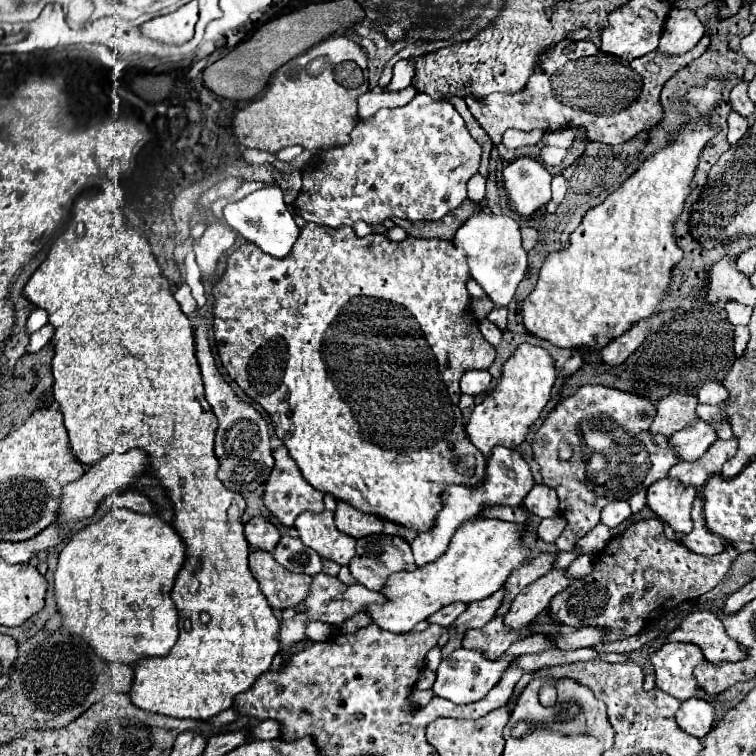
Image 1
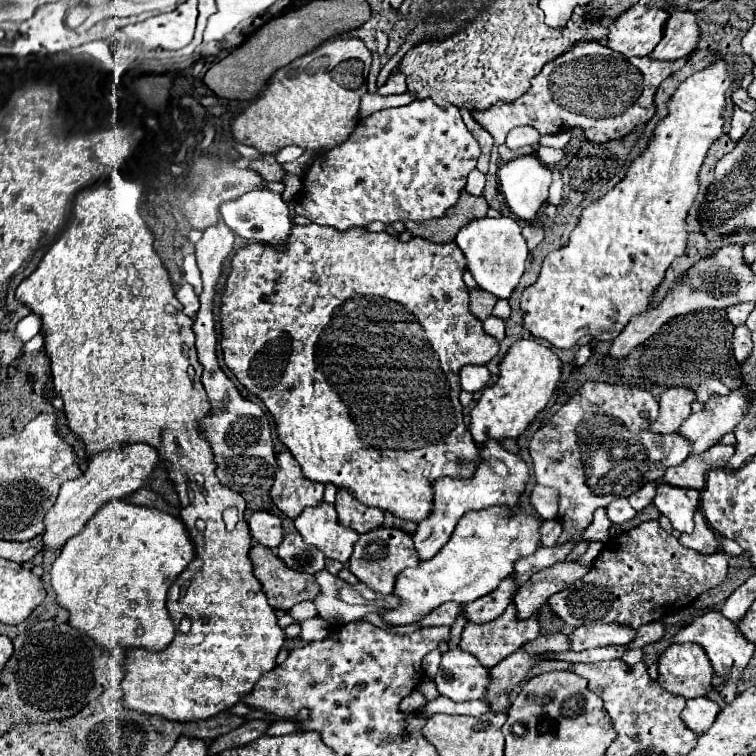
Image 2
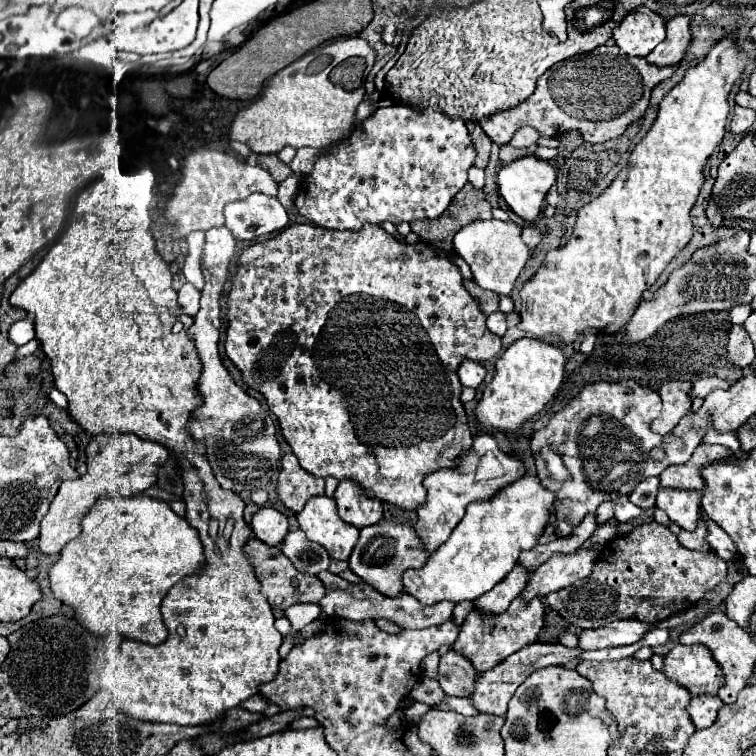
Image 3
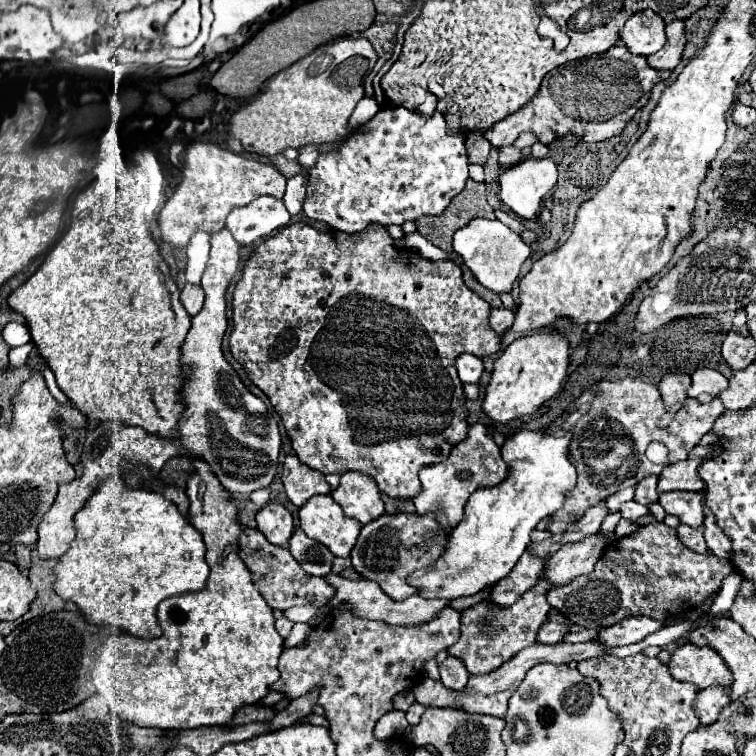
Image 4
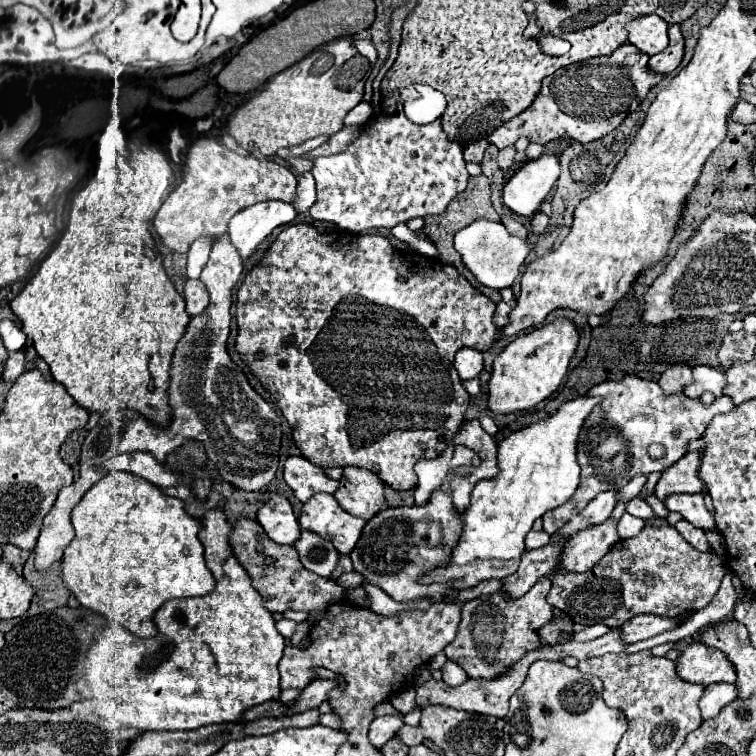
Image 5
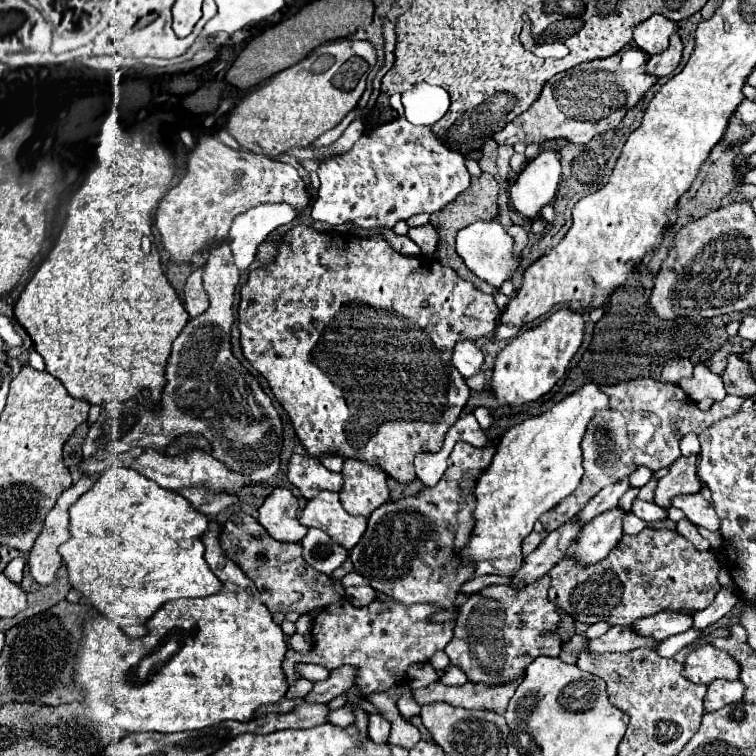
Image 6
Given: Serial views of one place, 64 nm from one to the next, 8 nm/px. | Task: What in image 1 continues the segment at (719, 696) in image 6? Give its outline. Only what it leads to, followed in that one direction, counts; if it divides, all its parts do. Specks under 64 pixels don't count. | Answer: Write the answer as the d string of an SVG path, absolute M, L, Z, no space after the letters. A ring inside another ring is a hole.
M690 698L682 702L674 718L680 730L686 730L696 738L704 738L714 722L714 706L706 700Z

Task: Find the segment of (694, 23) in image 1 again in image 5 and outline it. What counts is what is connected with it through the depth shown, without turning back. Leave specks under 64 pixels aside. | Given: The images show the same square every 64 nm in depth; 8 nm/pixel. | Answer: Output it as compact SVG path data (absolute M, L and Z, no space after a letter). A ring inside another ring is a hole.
M672 24L668 28L668 38L670 38L670 44L666 50L662 50L660 54L656 56L650 56L650 70L658 72L658 74L670 74L674 72L680 62L682 62L682 54L684 54L684 38L680 34L680 24Z

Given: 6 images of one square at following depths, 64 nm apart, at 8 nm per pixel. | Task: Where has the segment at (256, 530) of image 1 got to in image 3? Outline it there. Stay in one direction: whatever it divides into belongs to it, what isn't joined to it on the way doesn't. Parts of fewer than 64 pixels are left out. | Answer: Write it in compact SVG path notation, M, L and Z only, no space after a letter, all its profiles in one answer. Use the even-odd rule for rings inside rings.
M260 508L252 518L252 532L268 546L280 546L288 532L288 518L274 508Z

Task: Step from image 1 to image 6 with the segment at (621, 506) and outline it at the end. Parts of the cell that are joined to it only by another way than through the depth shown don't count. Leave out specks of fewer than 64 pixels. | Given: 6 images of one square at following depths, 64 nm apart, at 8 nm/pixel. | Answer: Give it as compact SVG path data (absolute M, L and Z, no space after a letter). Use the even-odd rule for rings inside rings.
M634 500L632 502L632 508L630 508L632 514L636 514L638 518L642 518L644 522L658 522L658 520L664 520L666 518L666 510L660 508L658 504L650 504L650 502L642 502L642 500Z

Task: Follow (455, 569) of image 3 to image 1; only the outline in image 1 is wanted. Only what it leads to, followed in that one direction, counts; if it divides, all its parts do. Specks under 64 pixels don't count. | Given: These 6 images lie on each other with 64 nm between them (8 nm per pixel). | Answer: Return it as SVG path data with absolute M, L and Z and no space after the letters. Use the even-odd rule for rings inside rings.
M472 518L468 520L454 536L448 546L448 552L440 556L432 566L416 568L414 572L396 572L390 574L382 594L386 596L384 604L370 604L362 610L372 618L382 630L406 634L418 622L426 620L440 608L452 602L476 602L492 596L500 590L512 570L520 568L528 558L530 548L524 540L524 526L510 524L492 518Z

